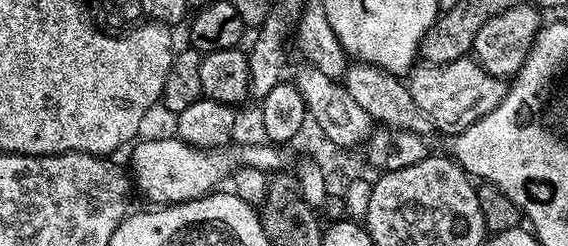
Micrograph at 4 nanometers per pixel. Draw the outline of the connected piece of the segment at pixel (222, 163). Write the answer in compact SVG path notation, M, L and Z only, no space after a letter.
M177 136L158 137L156 139L139 140L132 148L130 155L130 165L128 164L132 181L137 189L152 202L154 205L180 204L186 201L195 201L205 194L217 190L223 180L224 182L242 166L257 167L267 173L287 172L295 164L296 158L289 152L290 149L285 146L276 146L270 143L230 143L216 149L199 149L194 147Z

